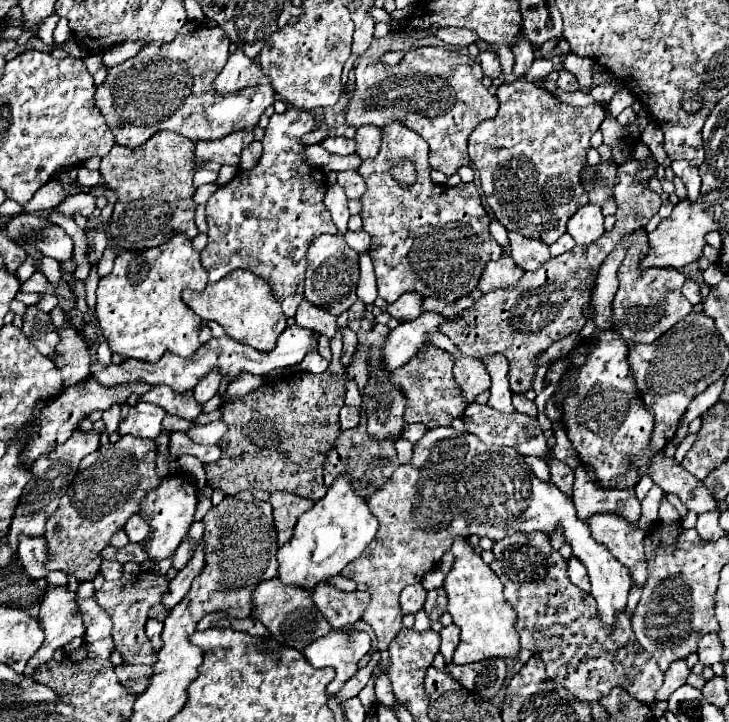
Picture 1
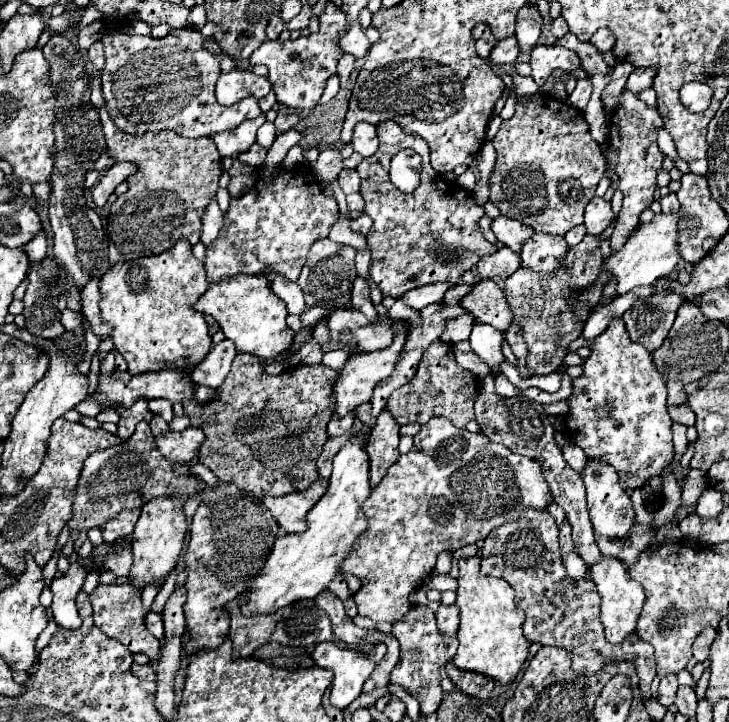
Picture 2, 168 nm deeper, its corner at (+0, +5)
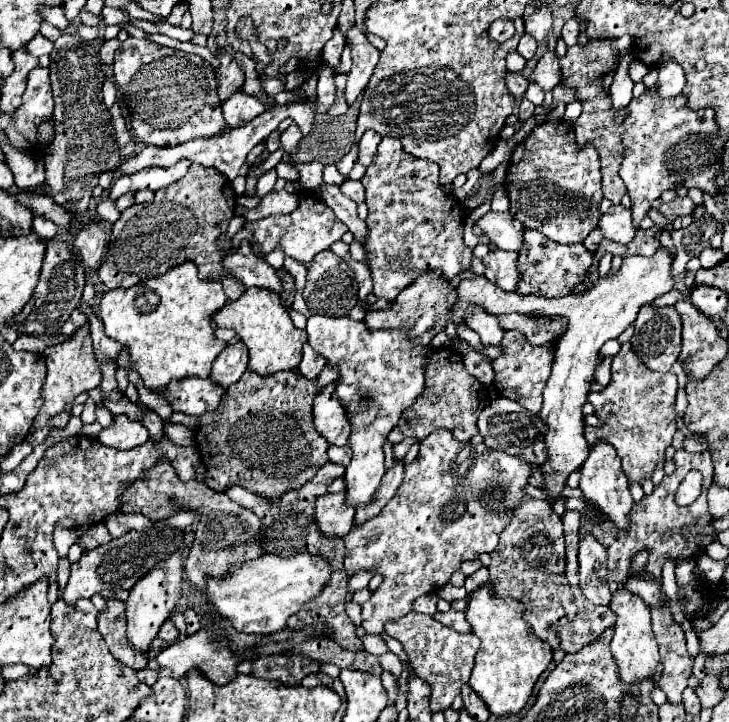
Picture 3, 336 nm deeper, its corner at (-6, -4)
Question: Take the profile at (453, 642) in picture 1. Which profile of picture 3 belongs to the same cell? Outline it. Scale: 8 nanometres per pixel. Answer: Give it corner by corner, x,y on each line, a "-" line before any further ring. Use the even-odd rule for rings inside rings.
448,610
448,612
436,612
434,620
438,620
440,624
456,630
456,632
470,632
470,624
464,618
464,612
456,612
456,610

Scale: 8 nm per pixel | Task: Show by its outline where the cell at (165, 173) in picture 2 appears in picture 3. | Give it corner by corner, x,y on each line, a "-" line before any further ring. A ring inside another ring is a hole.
192,164
186,172
184,178
172,182
168,188
162,188
154,194
152,202
146,204
134,204
130,208
126,208
122,212
122,216
114,222
112,226
112,236
110,236
110,246
108,246
108,258
106,262
100,266
98,274
100,280
112,290
118,286
134,286
144,278
150,276
158,276
162,272
166,272
168,268
174,268
178,264
184,264
186,260
194,262
200,270
200,278
204,280
218,280
220,274
230,276
224,268
222,268
222,252
216,246
216,238
226,232
230,218
234,216
236,210
236,194
232,192
230,180
214,170
214,168
206,168
200,164

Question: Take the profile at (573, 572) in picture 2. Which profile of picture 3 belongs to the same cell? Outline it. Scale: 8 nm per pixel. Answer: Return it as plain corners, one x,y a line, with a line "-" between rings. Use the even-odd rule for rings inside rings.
574,510
574,512
566,512
562,516
562,522
564,522
564,536
566,536
566,544
572,546
578,542
578,530
580,530
580,514

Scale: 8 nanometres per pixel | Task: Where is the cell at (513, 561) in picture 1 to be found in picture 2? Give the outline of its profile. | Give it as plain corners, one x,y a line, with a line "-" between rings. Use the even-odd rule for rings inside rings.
524,511
520,519
498,527
488,535
482,547
482,575
500,577
516,591
516,605
526,611
524,635
542,645
556,645
572,651
576,673
598,673
606,661
632,661
640,677
640,691
646,697
656,675
654,651
636,633
624,643
612,645
604,639
600,623
600,595
590,579
574,581
566,575
560,549
558,525
548,511

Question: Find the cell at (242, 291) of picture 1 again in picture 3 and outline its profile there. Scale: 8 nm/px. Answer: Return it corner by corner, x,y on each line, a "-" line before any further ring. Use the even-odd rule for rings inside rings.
246,288
238,300
226,302
218,312
214,312
212,320
220,328
236,330
236,334
248,348
248,358
250,358
248,368
258,374
292,370
302,360
302,344
306,342
306,332
298,330
292,324
288,310
280,302
278,292
266,288

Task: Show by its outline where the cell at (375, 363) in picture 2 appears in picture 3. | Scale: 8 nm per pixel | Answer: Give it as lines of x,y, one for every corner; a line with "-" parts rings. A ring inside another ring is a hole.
328,384
314,400
314,426
328,444
346,446
350,436
350,420
346,408
336,396
336,386

